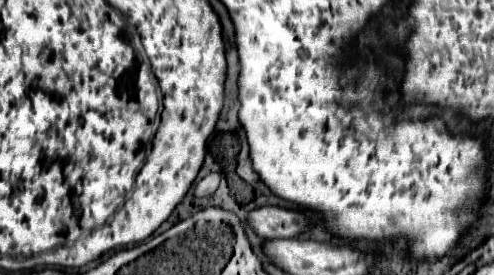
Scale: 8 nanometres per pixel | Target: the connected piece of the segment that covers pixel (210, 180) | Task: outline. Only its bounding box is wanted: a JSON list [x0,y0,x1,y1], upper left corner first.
[194,173,220,197]

